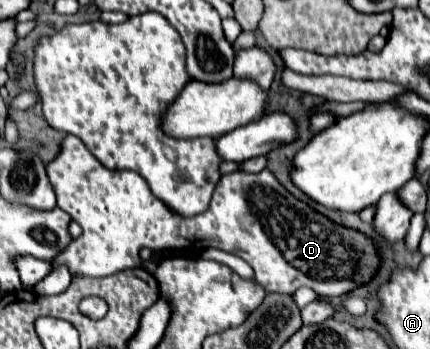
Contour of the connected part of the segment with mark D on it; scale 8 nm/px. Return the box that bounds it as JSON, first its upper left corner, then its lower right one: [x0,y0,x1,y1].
[47,136,379,298]

